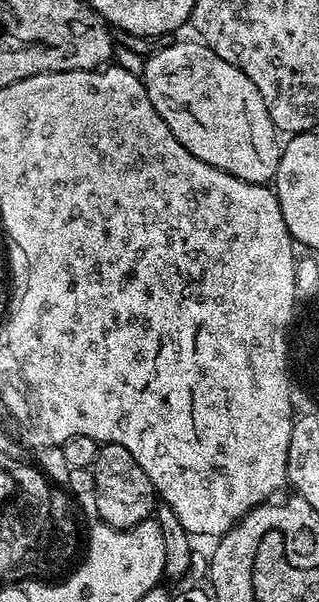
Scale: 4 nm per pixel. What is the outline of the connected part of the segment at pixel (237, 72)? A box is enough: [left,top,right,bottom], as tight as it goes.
[142,41,282,184]

